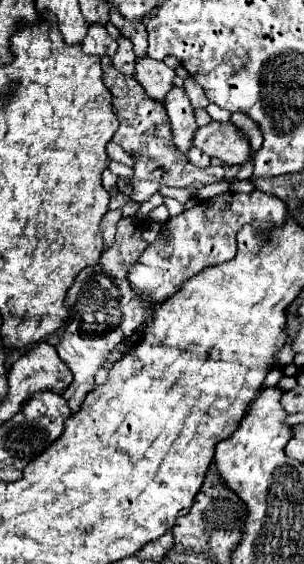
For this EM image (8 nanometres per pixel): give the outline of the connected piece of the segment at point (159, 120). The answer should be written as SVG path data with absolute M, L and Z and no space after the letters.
M102 56L102 70L104 70L104 84L116 98L114 112L120 120L120 128L114 134L114 142L120 144L128 154L136 158L134 174L142 180L152 180L162 186L174 186L174 188L188 188L192 190L192 198L198 200L198 190L206 184L224 180L224 168L222 166L210 166L210 168L198 168L190 164L184 154L174 146L172 142L172 130L170 120L166 114L166 108L162 102L152 100L146 96L142 84L134 80L134 76L122 74L114 68L112 60L108 56Z

